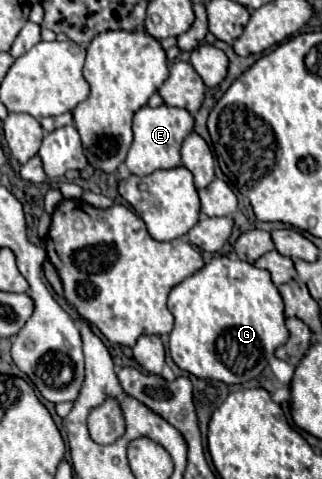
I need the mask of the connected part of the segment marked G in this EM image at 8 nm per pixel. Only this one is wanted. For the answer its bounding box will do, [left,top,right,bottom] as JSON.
[168,256,288,384]

